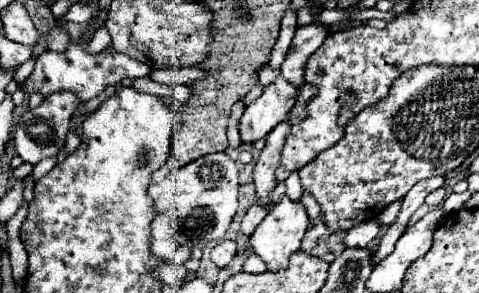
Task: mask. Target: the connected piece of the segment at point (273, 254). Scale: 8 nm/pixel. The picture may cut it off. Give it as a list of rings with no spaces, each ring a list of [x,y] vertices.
[[[282,197],[276,205],[270,207],[268,215],[254,229],[254,233],[250,235],[250,243],[252,243],[254,253],[266,263],[268,271],[280,271],[280,269],[288,267],[288,257],[300,249],[300,241],[308,227],[310,227],[310,219],[306,215],[304,205],[300,205],[288,197]]]

